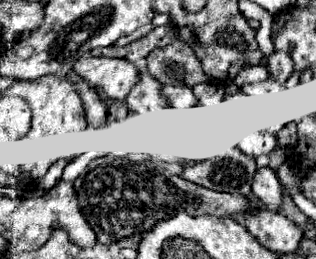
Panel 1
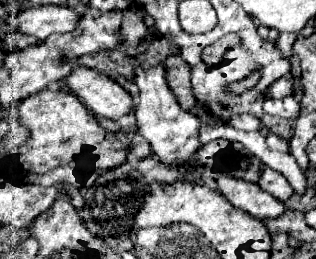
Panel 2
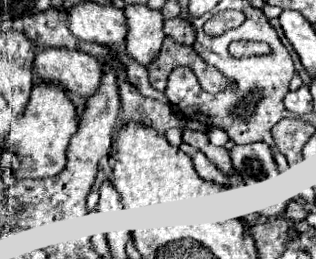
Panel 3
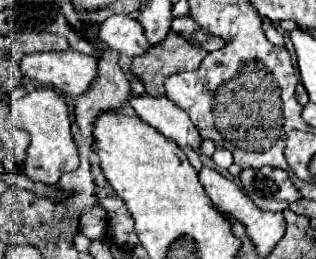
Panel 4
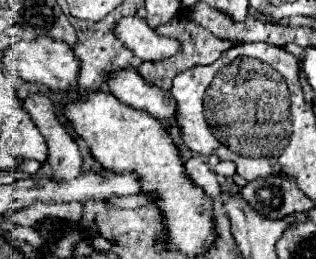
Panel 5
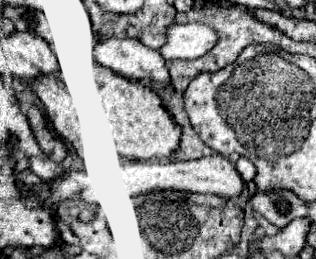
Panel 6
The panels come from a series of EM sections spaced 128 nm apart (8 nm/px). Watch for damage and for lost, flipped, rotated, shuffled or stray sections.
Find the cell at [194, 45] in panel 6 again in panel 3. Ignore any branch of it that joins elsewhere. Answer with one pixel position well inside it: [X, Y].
[106, 25]

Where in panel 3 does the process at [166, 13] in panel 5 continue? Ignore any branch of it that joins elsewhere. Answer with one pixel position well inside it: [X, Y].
[146, 34]

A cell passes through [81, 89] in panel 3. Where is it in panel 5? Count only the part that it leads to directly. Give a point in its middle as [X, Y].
[51, 63]

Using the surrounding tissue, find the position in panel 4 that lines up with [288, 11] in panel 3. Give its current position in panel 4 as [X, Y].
[292, 22]

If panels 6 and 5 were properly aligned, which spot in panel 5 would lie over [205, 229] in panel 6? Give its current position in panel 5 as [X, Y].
[191, 232]

